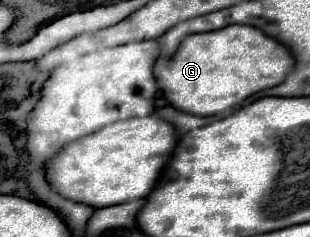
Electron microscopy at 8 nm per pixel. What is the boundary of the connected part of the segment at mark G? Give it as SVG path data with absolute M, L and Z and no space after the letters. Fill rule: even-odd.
M228 25L210 33L186 35L156 83L174 109L208 117L242 103L252 93L280 85L292 65L290 51L276 39L250 25Z

